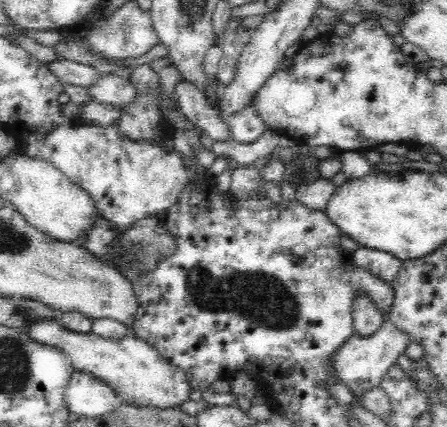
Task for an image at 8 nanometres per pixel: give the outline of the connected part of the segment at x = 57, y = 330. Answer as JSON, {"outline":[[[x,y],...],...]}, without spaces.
{"outline":[[[40,321],[26,331],[36,342],[52,346],[69,357],[74,370],[93,374],[110,385],[115,390],[118,401],[137,407],[174,409],[178,408],[178,404],[190,400],[191,386],[186,373],[134,334],[115,342],[92,332],[82,334],[66,330],[60,326],[59,321]]]}

